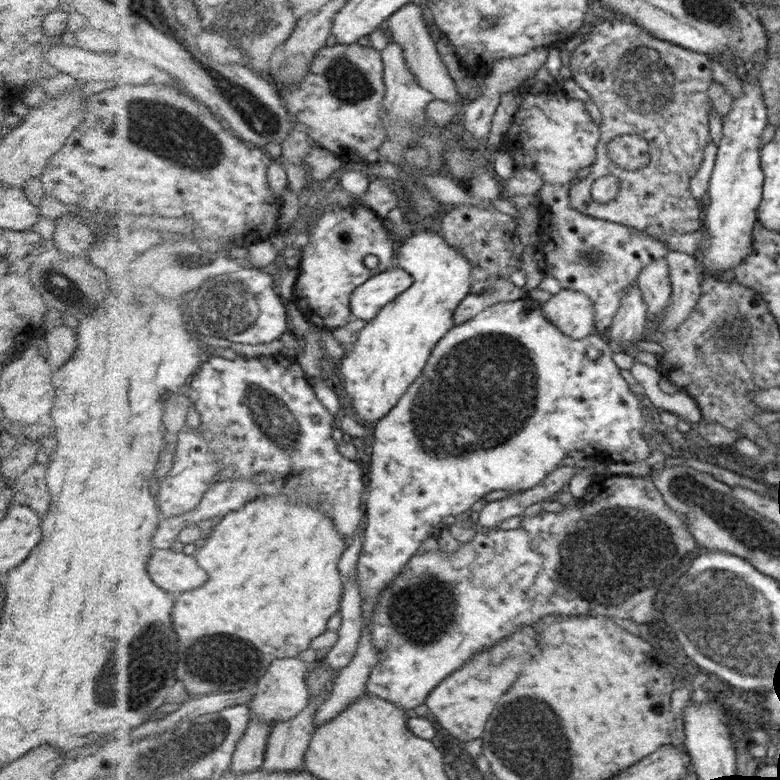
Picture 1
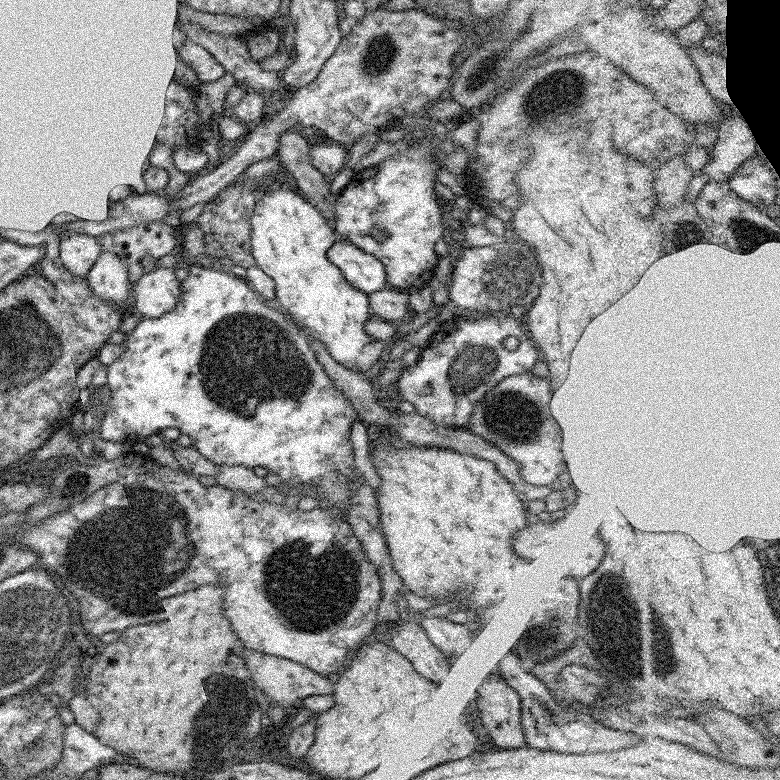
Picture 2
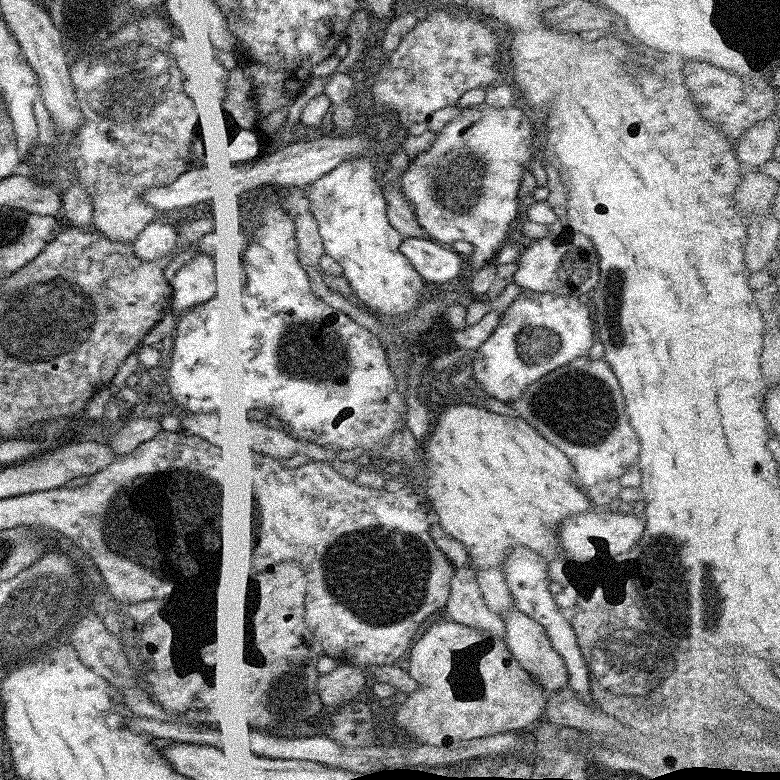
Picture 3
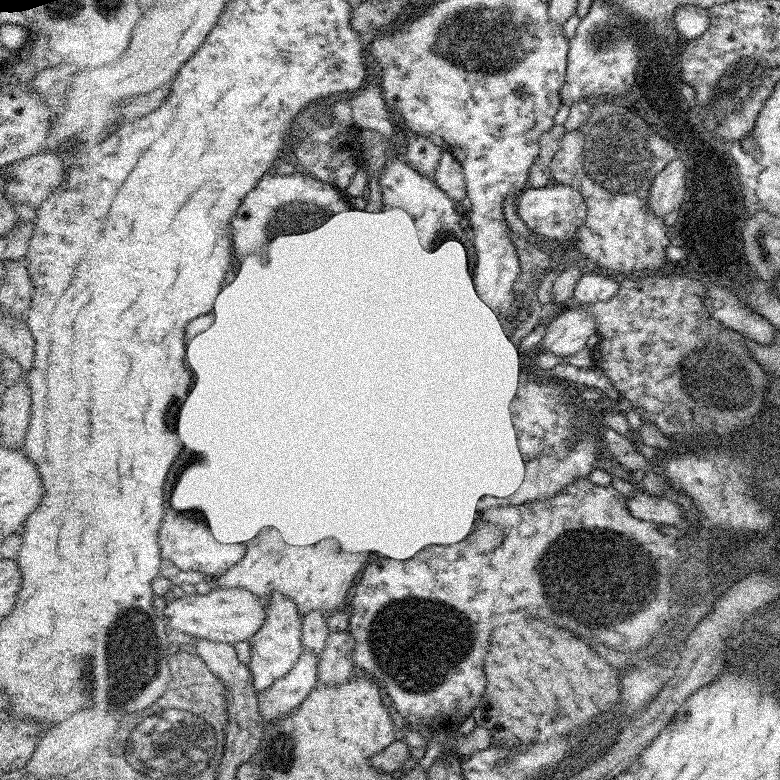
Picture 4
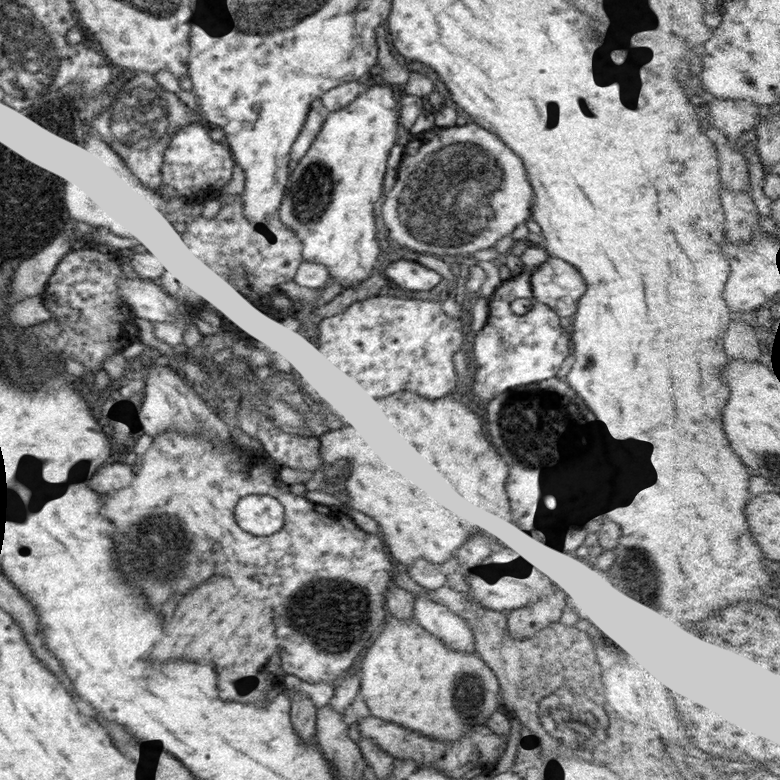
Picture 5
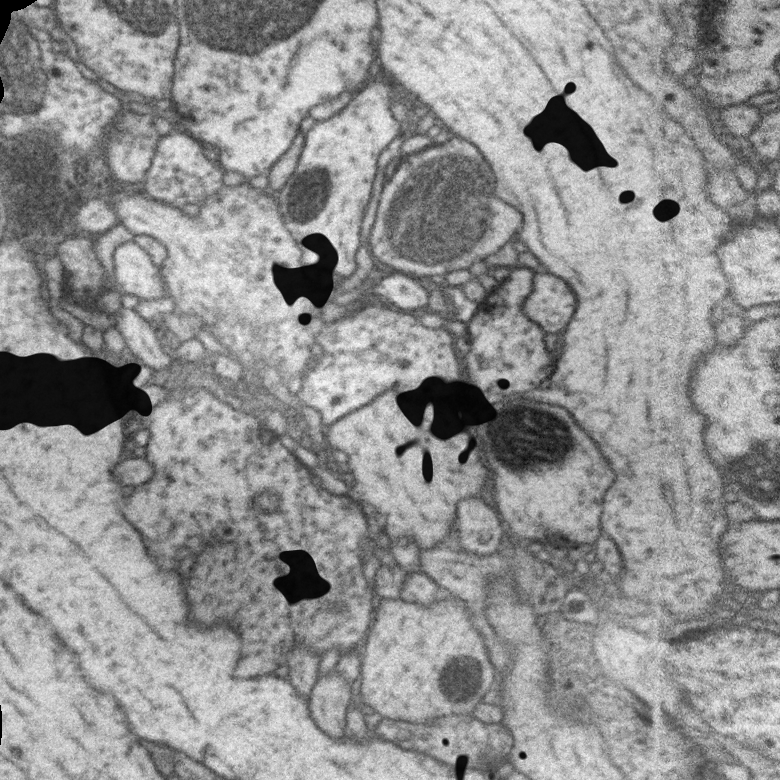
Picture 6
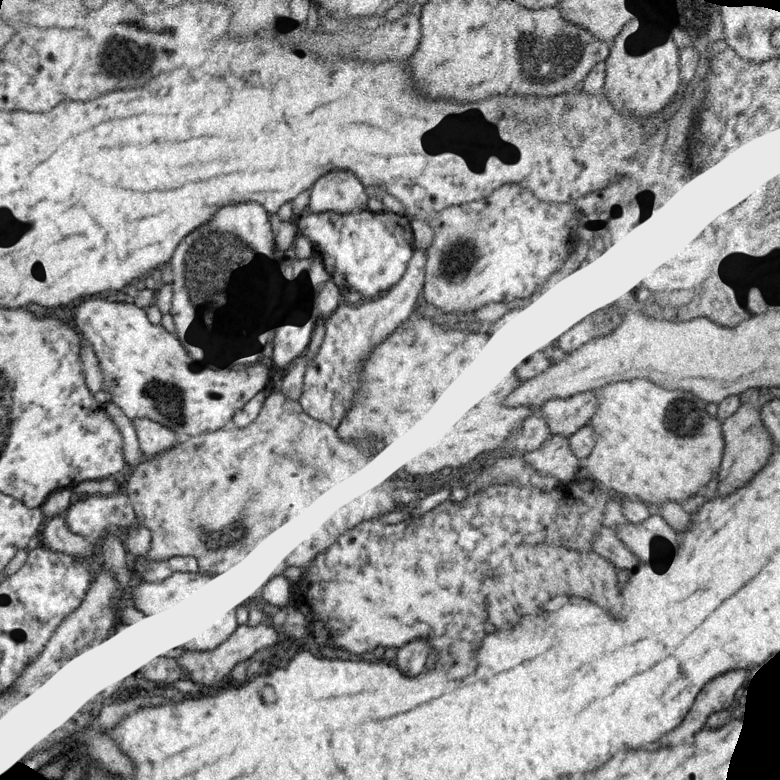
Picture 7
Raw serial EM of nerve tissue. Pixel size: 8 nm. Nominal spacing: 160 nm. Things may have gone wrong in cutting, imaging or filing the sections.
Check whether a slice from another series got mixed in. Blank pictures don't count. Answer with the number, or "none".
none

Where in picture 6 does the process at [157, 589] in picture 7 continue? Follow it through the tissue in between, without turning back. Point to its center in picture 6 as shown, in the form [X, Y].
[136, 274]

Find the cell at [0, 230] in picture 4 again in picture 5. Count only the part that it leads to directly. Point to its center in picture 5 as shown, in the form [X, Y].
[777, 136]

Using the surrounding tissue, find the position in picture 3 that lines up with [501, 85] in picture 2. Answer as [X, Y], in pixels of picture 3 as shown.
[571, 74]

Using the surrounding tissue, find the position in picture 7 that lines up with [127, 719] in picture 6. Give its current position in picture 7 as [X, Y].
[640, 743]

